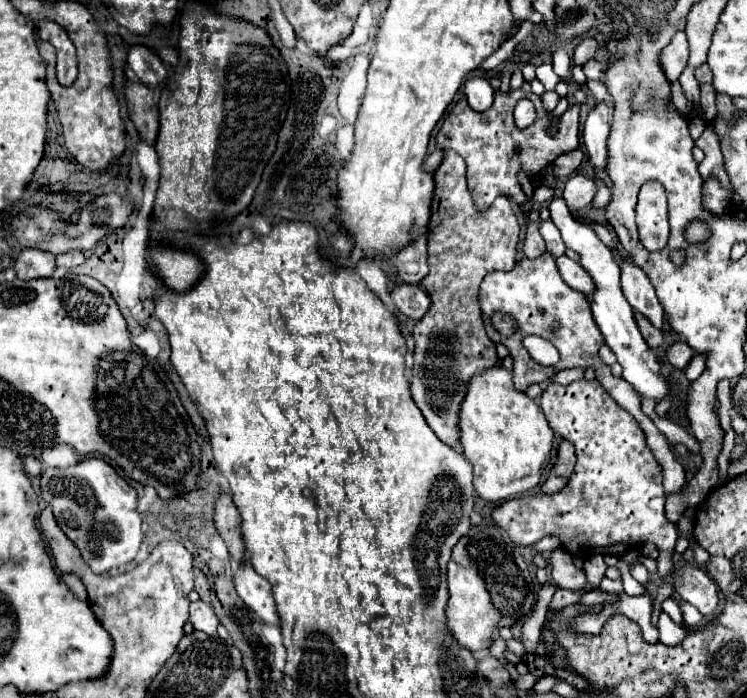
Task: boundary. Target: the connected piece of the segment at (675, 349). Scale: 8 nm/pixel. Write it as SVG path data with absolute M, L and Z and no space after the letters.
M675 342L675 344L671 344L671 346L667 348L667 362L669 362L671 366L683 370L683 368L691 362L693 354L695 354L695 352L691 350L691 346L687 346L685 342Z

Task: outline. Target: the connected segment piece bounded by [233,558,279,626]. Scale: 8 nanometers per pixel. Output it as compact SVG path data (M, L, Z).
M245 558L239 564L239 568L233 576L233 582L235 582L235 590L237 590L239 598L253 612L257 612L263 622L279 626L279 618L275 614L275 602L271 598L271 584L267 580L263 580L259 574L255 574L249 558Z

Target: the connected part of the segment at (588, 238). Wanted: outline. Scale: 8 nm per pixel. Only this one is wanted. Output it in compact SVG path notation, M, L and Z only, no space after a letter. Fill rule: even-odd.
M553 198L553 202L549 204L549 210L551 210L551 220L559 228L565 246L579 252L581 266L591 274L593 282L597 284L597 290L587 300L591 302L593 318L605 338L605 344L613 350L613 354L617 356L617 362L623 366L623 380L627 380L639 396L655 398L655 402L661 402L669 394L669 384L661 376L661 364L659 364L657 354L647 346L647 342L643 340L643 336L635 324L633 308L629 306L629 302L623 298L623 292L619 290L621 268L615 262L611 250L599 240L599 236L595 234L593 228L589 228L573 218L573 214L569 212L563 198Z

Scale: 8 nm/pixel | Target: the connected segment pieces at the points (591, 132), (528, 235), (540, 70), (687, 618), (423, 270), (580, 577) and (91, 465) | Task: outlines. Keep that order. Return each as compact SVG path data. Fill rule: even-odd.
M601 102L591 108L583 130L583 142L591 168L595 170L595 176L607 184L607 188L611 188L611 180L607 178L607 138L611 132L611 122L613 110L607 110L607 102Z
M529 220L525 230L525 242L523 242L523 254L527 258L539 258L545 252L545 240L539 232L539 222Z
M541 64L537 66L537 80L545 86L545 90L553 90L555 84L559 82L559 76L553 72L553 66L551 64Z
M681 602L681 614L683 614L683 622L687 624L687 626L691 626L691 628L695 628L695 626L699 626L701 624L701 614L699 614L699 610L695 610L695 606L691 606L689 602Z
M419 236L415 244L399 250L391 258L393 266L399 270L399 278L407 284L419 284L427 276L427 236Z
M565 548L553 550L551 556L551 578L557 588L567 590L581 590L585 584L583 568L577 568L573 562L573 556Z
M87 458L69 468L43 470L41 496L53 508L59 528L79 548L85 564L95 574L109 572L135 558L143 540L137 492L105 460Z

